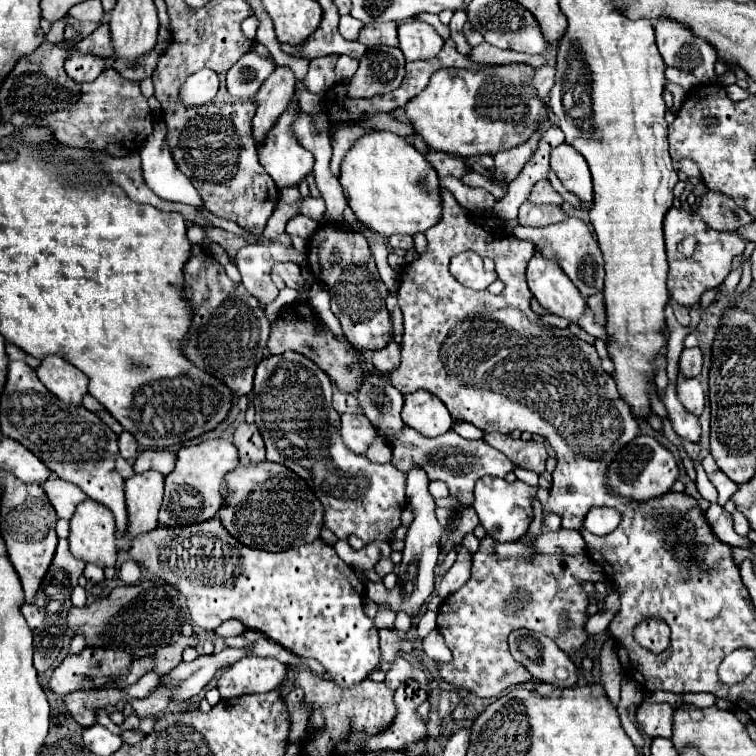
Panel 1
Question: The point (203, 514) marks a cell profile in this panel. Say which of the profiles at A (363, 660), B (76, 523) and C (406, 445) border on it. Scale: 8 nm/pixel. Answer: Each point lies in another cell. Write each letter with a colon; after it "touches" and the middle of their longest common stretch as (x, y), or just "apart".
A: touches (189, 524)
B: apart
C: apart

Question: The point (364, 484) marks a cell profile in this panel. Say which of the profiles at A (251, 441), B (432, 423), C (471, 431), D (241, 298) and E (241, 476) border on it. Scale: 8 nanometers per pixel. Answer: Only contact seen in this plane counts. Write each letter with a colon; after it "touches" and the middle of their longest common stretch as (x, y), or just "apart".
A: touches (262, 438)
B: apart
C: apart
D: touches (254, 373)
E: touches (306, 484)

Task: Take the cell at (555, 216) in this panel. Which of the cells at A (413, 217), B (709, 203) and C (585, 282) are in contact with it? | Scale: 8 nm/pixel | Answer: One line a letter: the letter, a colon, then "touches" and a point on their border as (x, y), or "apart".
A: apart
B: apart
C: touches (539, 227)

